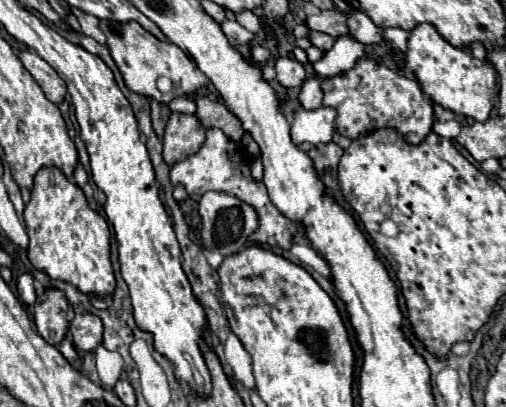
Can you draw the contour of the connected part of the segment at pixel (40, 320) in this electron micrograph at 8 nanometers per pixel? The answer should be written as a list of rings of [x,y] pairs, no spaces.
[[[48,288],[34,304],[34,324],[48,344],[60,344],[68,330],[68,300],[58,288]]]

